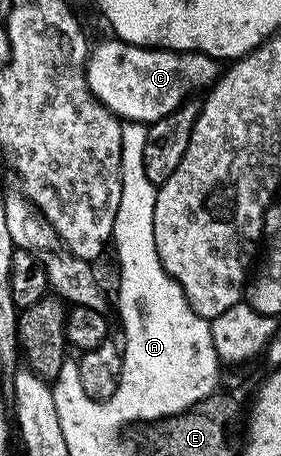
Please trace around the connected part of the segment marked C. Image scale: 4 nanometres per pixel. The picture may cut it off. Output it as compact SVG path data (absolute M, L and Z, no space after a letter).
M115 37L107 38L89 50L84 76L92 96L121 121L145 125L158 121L174 113L180 104L189 102L195 96L192 95L195 91L203 92L211 88L222 74L221 64L200 51L166 51L162 47L139 47L133 43L123 43Z

